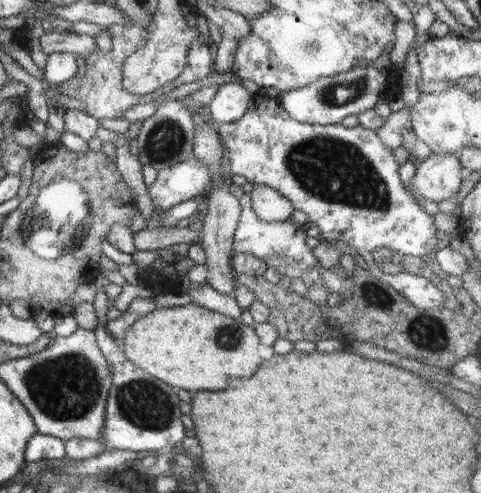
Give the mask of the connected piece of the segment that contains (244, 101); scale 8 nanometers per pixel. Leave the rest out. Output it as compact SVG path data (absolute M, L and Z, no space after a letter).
M241 82L224 83L209 103L210 116L217 125L237 121L246 114L253 95Z

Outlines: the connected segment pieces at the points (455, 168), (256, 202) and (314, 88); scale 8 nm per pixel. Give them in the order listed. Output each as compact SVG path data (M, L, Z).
M432 153L428 158L417 163L416 172L409 182L409 191L418 200L442 202L452 200L460 192L465 170L459 161L458 154Z
M253 185L251 205L257 217L264 222L292 221L295 208L285 196L269 186Z
M358 66L334 76L317 78L308 86L280 93L278 99L294 120L309 125L329 125L341 123L346 116L374 108L374 104L384 98L386 88L387 74L375 67Z

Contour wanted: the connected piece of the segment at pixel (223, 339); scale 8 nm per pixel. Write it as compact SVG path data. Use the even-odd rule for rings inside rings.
M188 301L179 306L156 308L150 314L139 318L126 331L120 342L128 360L142 371L175 387L176 390L186 390L190 394L202 390L224 390L230 378L252 376L263 362L260 356L262 345L254 326L246 326L240 319L231 318Z

